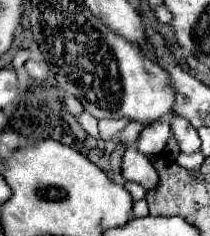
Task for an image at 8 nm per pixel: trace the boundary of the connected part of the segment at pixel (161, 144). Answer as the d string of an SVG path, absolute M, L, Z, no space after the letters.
M162 119L162 121L156 121L148 127L144 127L144 131L140 133L138 137L138 143L136 143L136 149L144 155L156 155L156 153L162 153L164 147L168 145L172 137L172 131L170 131L170 121L168 119Z

